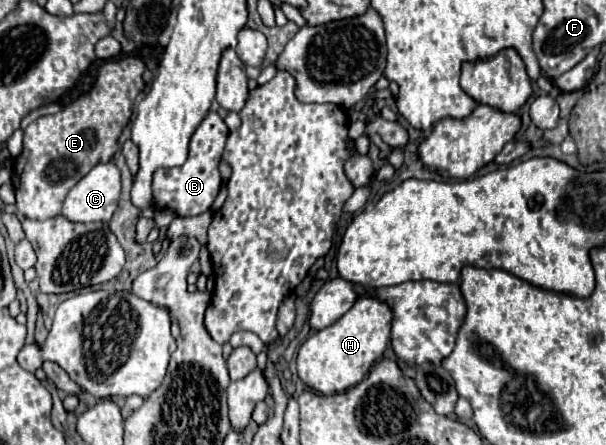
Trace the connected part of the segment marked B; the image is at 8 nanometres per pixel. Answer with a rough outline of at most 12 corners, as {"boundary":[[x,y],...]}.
{"boundary":[[209,112],[187,162],[155,172],[155,204],[207,212],[221,186],[229,128]]}

